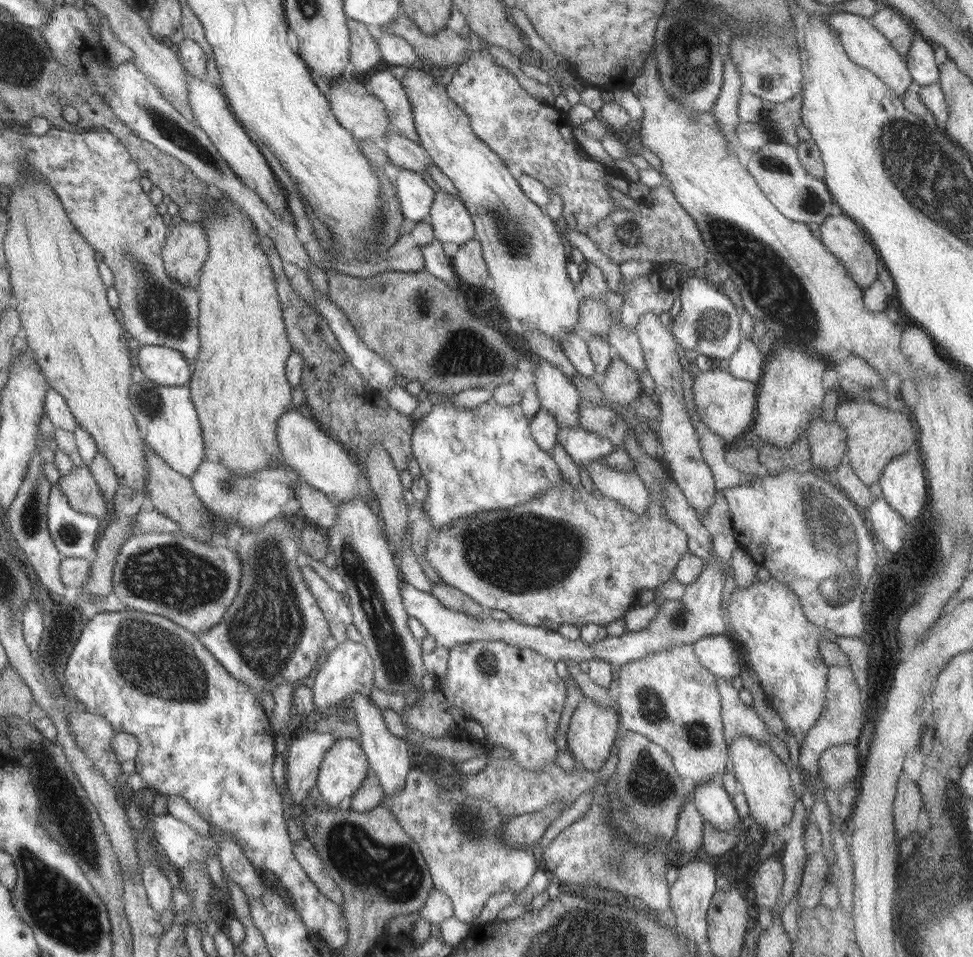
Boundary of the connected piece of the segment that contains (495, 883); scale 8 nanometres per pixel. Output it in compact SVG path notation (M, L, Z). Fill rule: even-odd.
M412 769L407 774L406 780L407 782L405 783L404 790L402 792L393 794L393 796L384 795L384 799L380 805L388 807L392 811L392 816L396 817L400 827L406 832L406 834L410 835L412 840L415 840L418 843L419 849L427 862L434 888L443 890L444 894L447 894L448 898L450 898L450 902L452 904L451 914L460 920L460 922L474 927L475 925L473 922L476 920L476 916L479 916L484 903L492 895L500 894L500 892L508 892L508 890L517 893L523 892L524 888L526 888L530 880L532 880L532 875L537 871L536 868L538 867L538 864L536 862L536 858L533 854L528 854L526 848L518 848L517 846L513 846L513 844L507 844L507 842L503 840L503 834L501 834L502 828L504 828L504 824L506 824L506 822L510 822L510 817L500 815L500 812L495 809L495 806L490 804L487 800L474 798L473 796L463 796L463 794L460 794L459 785L454 781L454 778L451 778L450 783L446 783L446 781L434 780L434 777L432 778L432 776L429 776L418 769Z

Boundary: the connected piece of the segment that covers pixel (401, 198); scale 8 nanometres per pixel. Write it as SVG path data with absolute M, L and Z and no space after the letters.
M399 167L394 170L395 194L404 219L428 221L435 192L422 175Z

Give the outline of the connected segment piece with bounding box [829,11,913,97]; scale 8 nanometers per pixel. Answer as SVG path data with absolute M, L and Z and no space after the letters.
M842 11L841 13L830 15L829 26L837 33L848 58L854 64L867 68L898 96L904 96L913 82L913 78L907 67L907 62L889 43L889 40L872 26L871 18L864 18Z

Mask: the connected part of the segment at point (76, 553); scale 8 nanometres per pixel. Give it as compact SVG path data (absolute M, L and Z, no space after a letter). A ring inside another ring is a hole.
M57 483L51 486L47 525L56 548L64 557L90 561L95 558L100 519L72 508Z

